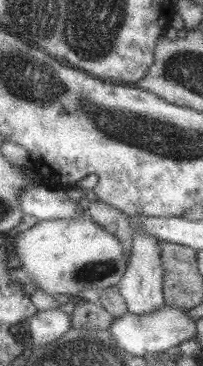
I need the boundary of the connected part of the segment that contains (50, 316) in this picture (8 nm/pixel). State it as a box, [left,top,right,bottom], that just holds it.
[21,309,70,347]

